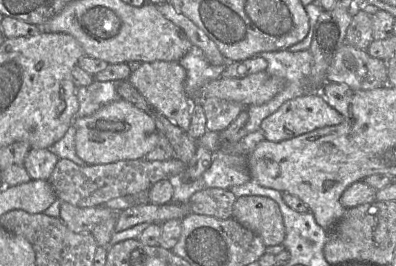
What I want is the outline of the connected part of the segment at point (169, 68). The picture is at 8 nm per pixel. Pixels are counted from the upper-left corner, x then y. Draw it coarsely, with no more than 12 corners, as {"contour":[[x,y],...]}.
{"contour":[[177,61],[144,62],[127,79],[184,131],[192,100]]}

